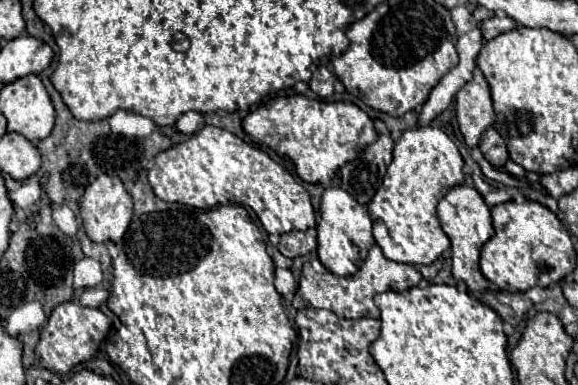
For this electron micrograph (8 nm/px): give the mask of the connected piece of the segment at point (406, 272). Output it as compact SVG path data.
M372 245L360 271L352 277L338 277L338 275L330 273L318 259L304 263L300 285L298 285L298 291L294 295L292 305L296 309L306 309L306 307L328 309L328 311L334 311L338 317L346 317L346 319L360 319L360 317L378 319L380 311L374 305L374 295L386 293L390 289L392 291L406 291L410 287L420 285L420 281L422 281L422 275L414 265L390 261L382 255L382 249L378 245Z

